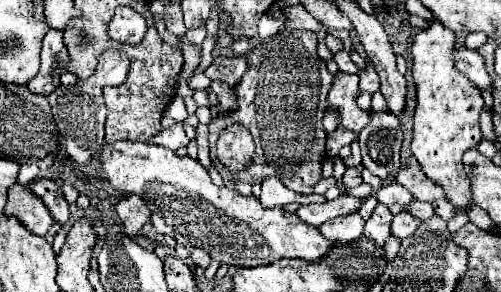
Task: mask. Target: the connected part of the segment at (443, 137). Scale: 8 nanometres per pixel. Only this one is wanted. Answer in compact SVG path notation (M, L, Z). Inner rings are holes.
M429 19L427 27L415 35L411 55L413 55L413 79L417 87L417 107L413 117L413 141L411 153L419 161L423 173L433 177L455 205L455 209L465 209L471 205L469 181L463 171L463 153L473 149L481 141L479 115L485 107L479 89L467 81L453 65L453 53L457 49L455 33L443 29L439 21Z

